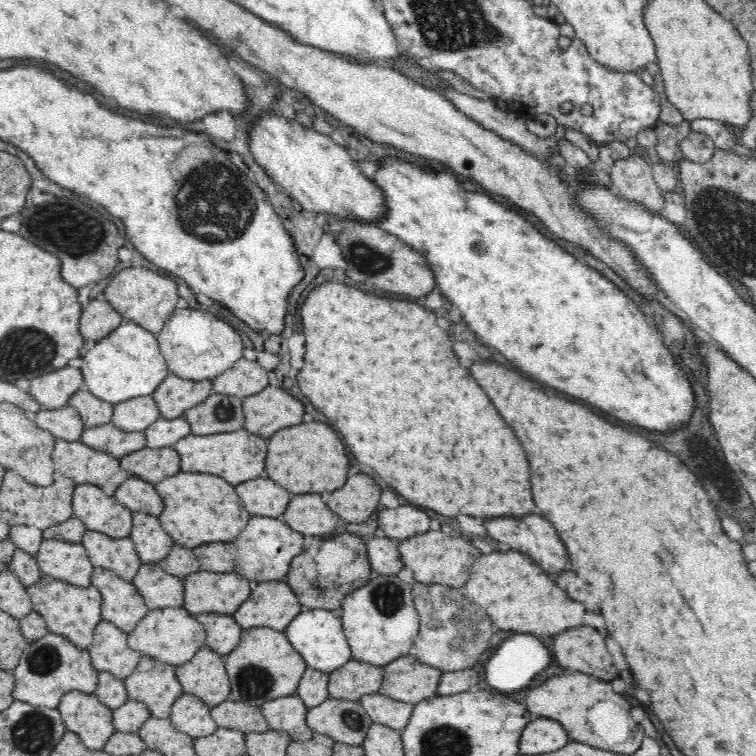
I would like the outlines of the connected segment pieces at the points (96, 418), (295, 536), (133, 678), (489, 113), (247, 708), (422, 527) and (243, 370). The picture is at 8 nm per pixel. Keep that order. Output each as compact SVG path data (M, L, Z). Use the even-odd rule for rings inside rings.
M82 388L68 400L68 405L74 407L86 427L108 424L111 422L113 404L106 402Z
M253 515L248 524L241 529L236 536L234 544L238 558L235 562L235 570L239 575L257 583L272 580L284 582L285 573L292 562L293 556L300 555L304 551L304 537L302 533L292 530L281 518Z
M142 655L136 668L122 682L124 682L126 693L128 693L128 700L144 703L150 714L156 718L169 718L176 698L185 693L181 690L180 683L177 682L174 667L148 655Z
M447 87L443 92L443 96L448 100L452 101L452 104L455 104L455 107L459 109L460 112L466 114L468 117L471 117L472 120L479 121L484 128L491 129L492 132L496 132L498 136L503 137L504 139L514 140L519 146L522 146L526 151L536 154L536 156L541 158L549 158L551 154L554 154L556 150L559 151L557 142L559 138L564 137L564 133L567 130L566 126L558 125L556 132L550 137L540 138L534 133L528 131L526 128L526 115L518 114L517 112L505 111L502 112L496 104L492 101L478 99L470 95L466 95L454 87Z
M224 700L211 708L210 714L218 727L226 727L243 733L260 733L270 729L260 708L244 702Z
M412 506L386 507L377 514L380 530L384 530L388 538L399 541L429 531L430 520L430 516Z
M242 358L213 382L213 393L236 396L243 400L262 392L270 384L269 372L258 362Z

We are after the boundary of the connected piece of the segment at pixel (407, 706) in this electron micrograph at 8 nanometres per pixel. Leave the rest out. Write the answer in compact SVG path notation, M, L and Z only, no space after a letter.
M381 692L365 693L359 700L372 722L401 731L408 724L413 704L400 702Z

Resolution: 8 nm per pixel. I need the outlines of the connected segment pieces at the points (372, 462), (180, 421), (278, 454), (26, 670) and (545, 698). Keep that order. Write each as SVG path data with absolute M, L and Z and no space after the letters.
M324 282L316 288L312 288L302 304L302 332L306 336L306 356L304 356L304 368L297 375L298 386L302 394L312 402L316 410L320 410L330 420L334 430L340 432L346 446L358 458L358 462L372 466L372 470L386 480L396 492L400 492L402 498L408 502L430 508L442 516L456 516L456 514L468 514L468 516L482 516L482 518L494 518L494 516L526 516L534 510L532 490L530 490L530 472L528 472L528 460L524 456L524 450L520 448L520 442L516 440L516 434L508 424L504 424L504 418L496 408L492 408L492 402L488 396L484 396L484 390L476 384L472 374L460 366L460 360L452 348L452 340L446 330L438 326L436 314L430 310L418 306L416 302L406 300L392 300L392 298L380 298L376 294L362 292L358 288L350 288L340 282Z
M161 416L144 430L147 447L154 449L173 447L178 440L190 434L189 424L185 422L184 416L174 419Z
M296 424L278 429L266 440L265 476L284 487L292 495L328 494L340 488L348 472L348 454L344 442L332 428L324 424Z
M50 632L25 645L12 673L12 696L35 707L56 708L61 696L70 691L93 694L98 682L98 671L92 666L87 649L74 647L65 636Z
M583 672L550 678L546 684L530 690L526 694L526 709L536 714L533 718L546 717L560 723L571 741L618 754L634 754L642 746L644 730L630 718L628 700L614 692L610 682L586 676Z

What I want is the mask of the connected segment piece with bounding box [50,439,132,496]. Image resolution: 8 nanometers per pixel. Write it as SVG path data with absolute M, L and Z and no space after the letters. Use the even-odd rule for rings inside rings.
M56 439L50 458L53 470L62 471L76 485L96 485L108 496L113 496L120 483L132 476L120 467L119 460L114 456L93 450L80 441Z

